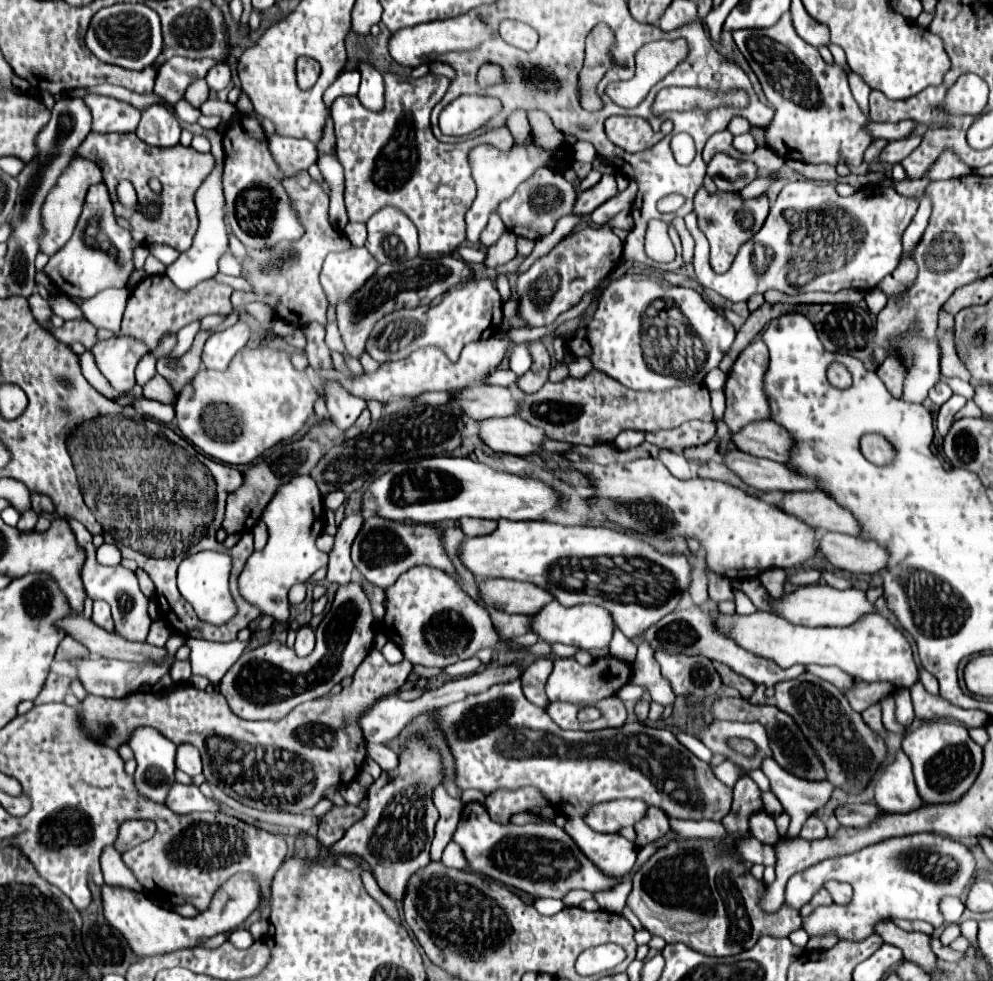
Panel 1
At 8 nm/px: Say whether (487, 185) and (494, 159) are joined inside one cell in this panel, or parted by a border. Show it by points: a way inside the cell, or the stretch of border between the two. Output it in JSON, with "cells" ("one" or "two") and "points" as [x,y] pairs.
{"cells":"one","points":[[490,172]]}

